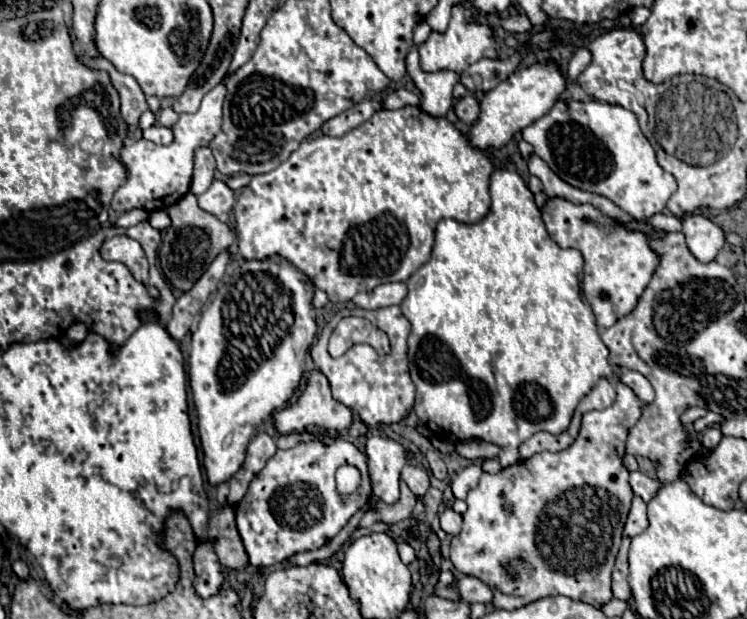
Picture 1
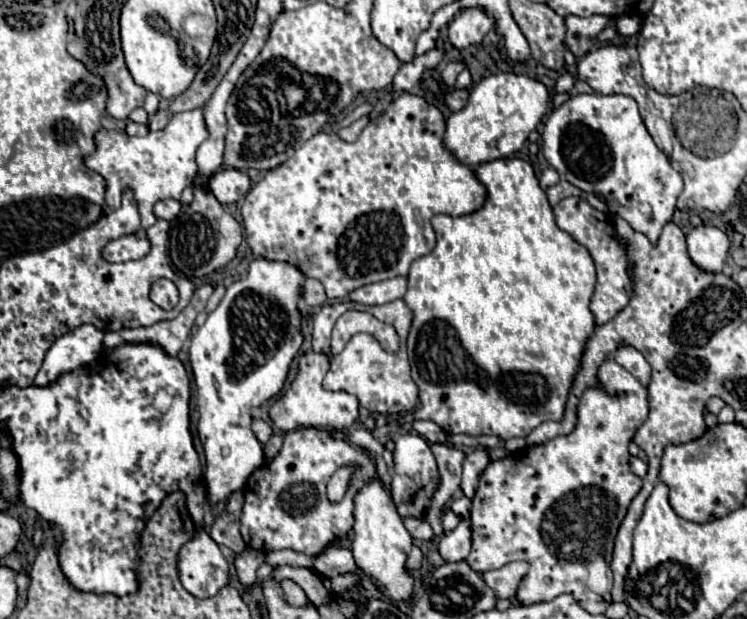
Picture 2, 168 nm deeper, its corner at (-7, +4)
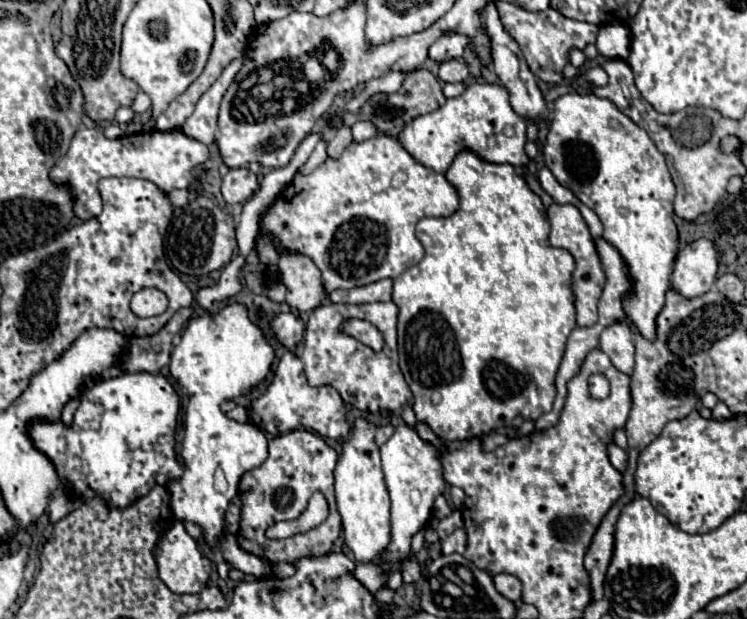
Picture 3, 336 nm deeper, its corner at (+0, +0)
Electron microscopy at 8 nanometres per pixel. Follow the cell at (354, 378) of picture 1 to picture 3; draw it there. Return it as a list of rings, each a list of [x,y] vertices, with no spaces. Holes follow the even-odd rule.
[[[367,303],[367,305],[321,305],[311,311],[304,334],[303,365],[307,381],[313,387],[331,385],[335,387],[343,401],[351,407],[357,407],[363,413],[379,411],[397,411],[411,403],[411,389],[407,387],[403,373],[397,365],[397,305],[387,303]],[[347,317],[359,317],[371,321],[383,335],[385,347],[381,353],[375,353],[367,345],[359,343],[353,337],[339,333],[339,323]]]

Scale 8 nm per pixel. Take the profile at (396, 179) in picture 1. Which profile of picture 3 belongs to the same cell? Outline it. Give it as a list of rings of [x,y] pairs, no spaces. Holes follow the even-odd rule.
[[[379,133],[375,135],[373,139],[365,139],[361,143],[351,143],[343,155],[339,159],[327,159],[319,169],[315,169],[313,173],[297,173],[293,177],[293,181],[285,187],[285,191],[275,199],[275,203],[261,215],[261,223],[259,223],[259,233],[261,235],[267,235],[271,237],[273,245],[277,247],[277,251],[285,251],[285,253],[301,253],[301,255],[307,255],[315,265],[317,269],[321,271],[321,277],[323,277],[323,287],[325,287],[325,293],[331,295],[331,291],[335,289],[353,289],[353,287],[363,287],[363,285],[369,285],[369,283],[375,283],[379,279],[395,279],[399,277],[399,273],[403,273],[407,267],[419,263],[423,259],[423,245],[421,241],[415,237],[415,225],[419,219],[423,217],[449,217],[453,215],[455,211],[459,209],[459,193],[457,189],[447,181],[445,175],[441,173],[435,173],[433,169],[421,165],[419,161],[415,161],[415,157],[403,147],[403,143],[397,139],[397,137],[389,137],[385,133]]]

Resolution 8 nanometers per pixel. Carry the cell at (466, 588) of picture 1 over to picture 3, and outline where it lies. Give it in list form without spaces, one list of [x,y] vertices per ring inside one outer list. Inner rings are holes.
[[[499,573],[499,575],[493,575],[493,583],[495,583],[495,589],[509,601],[519,601],[521,599],[521,585],[519,585],[519,579],[515,575],[507,575],[507,573]]]

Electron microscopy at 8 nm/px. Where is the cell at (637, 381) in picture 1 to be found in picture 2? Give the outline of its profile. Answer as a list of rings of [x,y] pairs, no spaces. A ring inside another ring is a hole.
[[[620,345],[614,351],[614,359],[618,365],[622,365],[626,371],[630,371],[642,385],[650,383],[650,365],[638,349],[634,349],[630,345]]]

